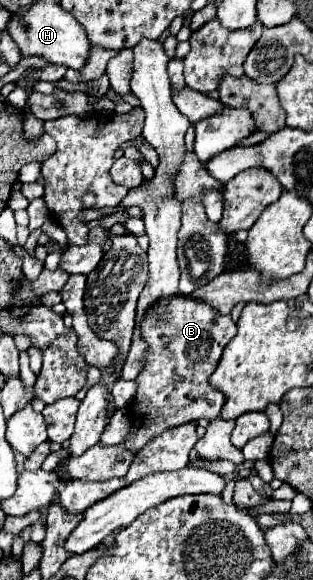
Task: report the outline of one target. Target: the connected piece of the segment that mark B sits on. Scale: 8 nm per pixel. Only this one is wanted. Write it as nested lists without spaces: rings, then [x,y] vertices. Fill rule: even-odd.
[[[176,294],[176,296],[156,300],[154,306],[150,306],[144,312],[144,320],[140,324],[140,334],[142,334],[144,342],[148,344],[148,348],[146,348],[146,362],[134,380],[138,384],[138,390],[130,404],[132,428],[130,428],[130,434],[126,436],[126,450],[130,450],[132,454],[136,454],[156,434],[160,434],[172,426],[180,426],[182,422],[200,420],[200,418],[212,422],[220,414],[224,396],[208,384],[208,378],[216,370],[222,350],[234,338],[236,324],[232,322],[230,316],[218,314],[204,300]]]

